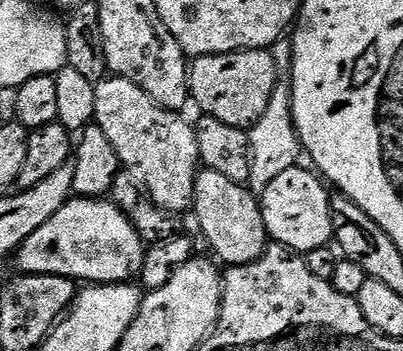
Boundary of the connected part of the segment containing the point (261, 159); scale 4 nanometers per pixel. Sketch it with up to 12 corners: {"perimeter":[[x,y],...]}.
{"perimeter":[[292,48],[268,51],[277,84],[249,129],[249,187],[258,194],[295,167],[302,147],[291,114]]}

